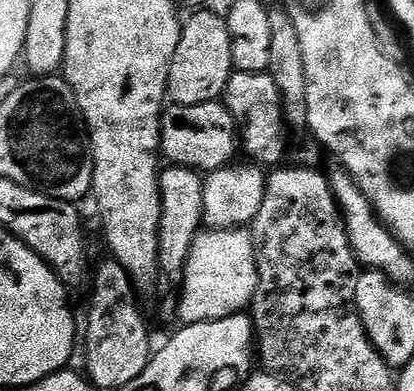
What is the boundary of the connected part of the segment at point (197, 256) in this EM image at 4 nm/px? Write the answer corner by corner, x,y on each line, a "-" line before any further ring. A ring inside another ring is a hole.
202,229
193,242
189,259
185,265
184,275
179,283
179,301
177,314
182,323
214,322
232,314
242,313
252,303
257,287
257,257
253,247
252,237
244,229
214,230

